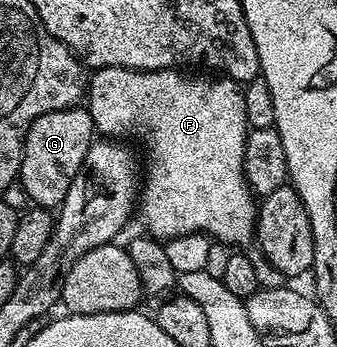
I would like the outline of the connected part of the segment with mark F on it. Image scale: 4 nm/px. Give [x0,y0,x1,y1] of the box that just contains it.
[86,67,258,245]

